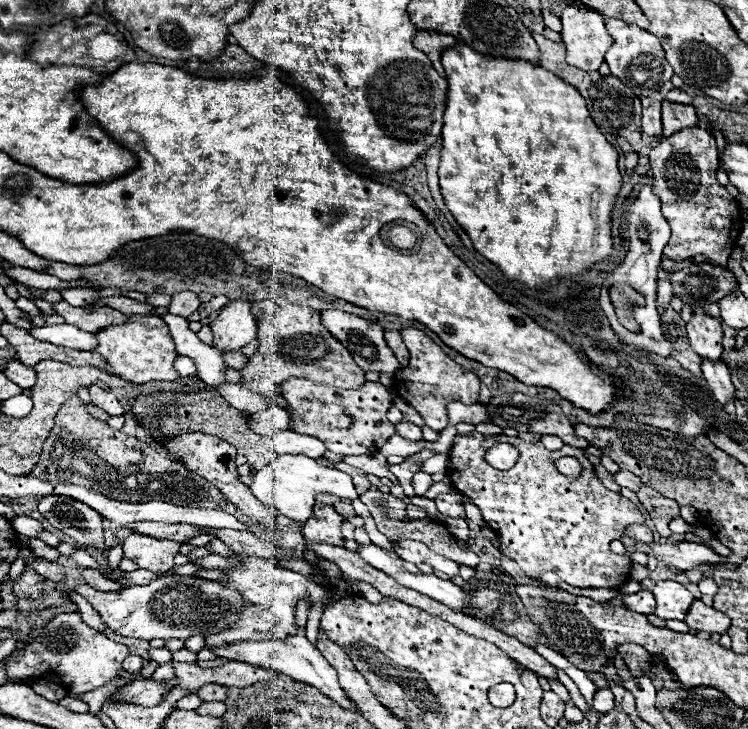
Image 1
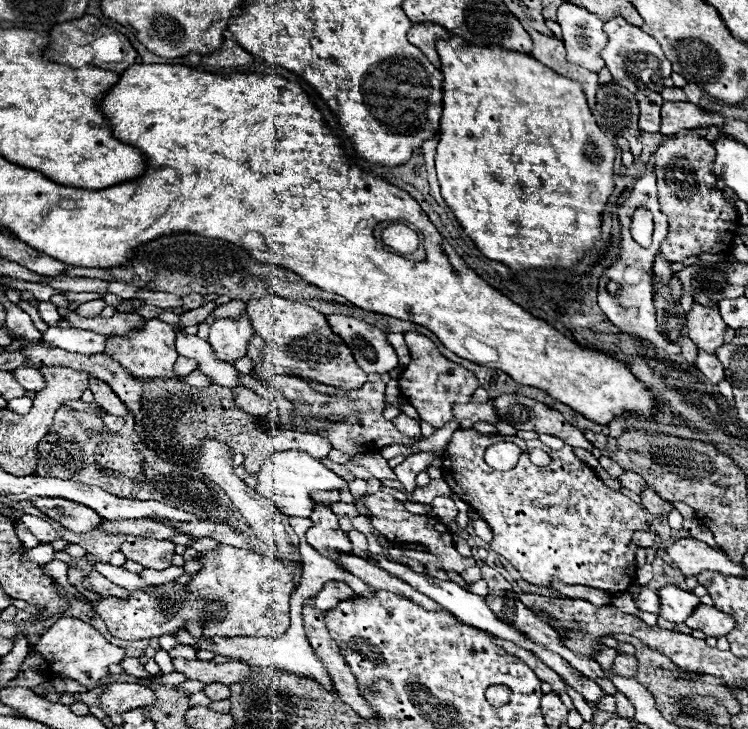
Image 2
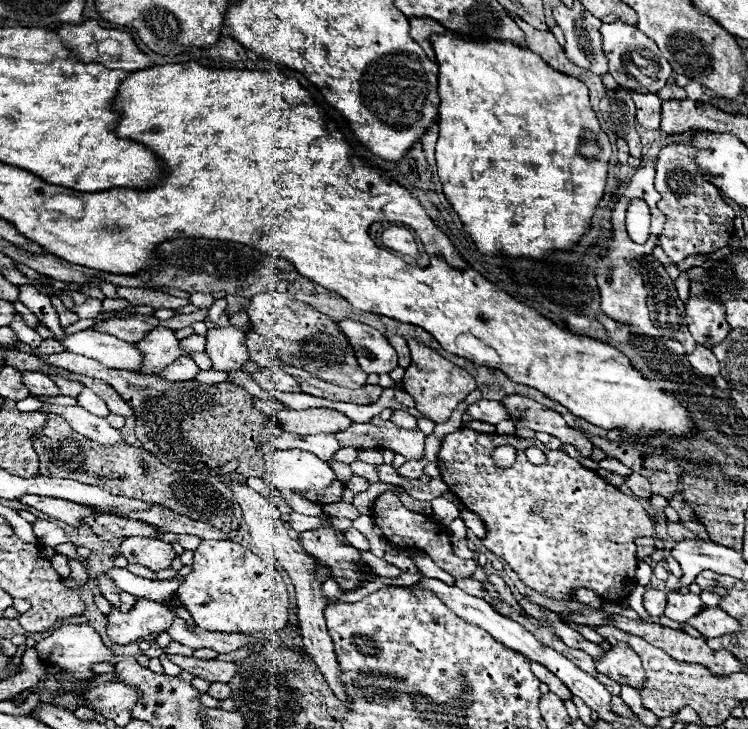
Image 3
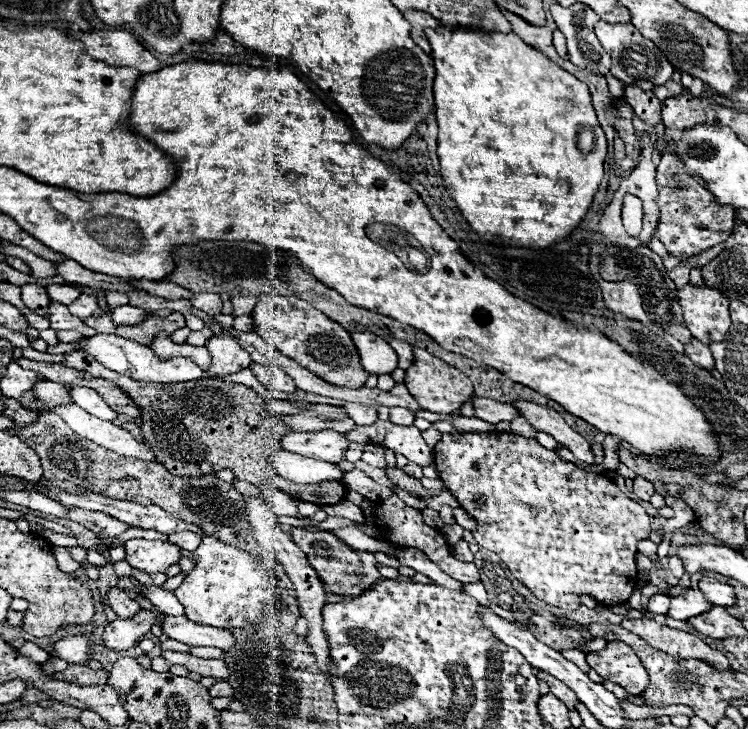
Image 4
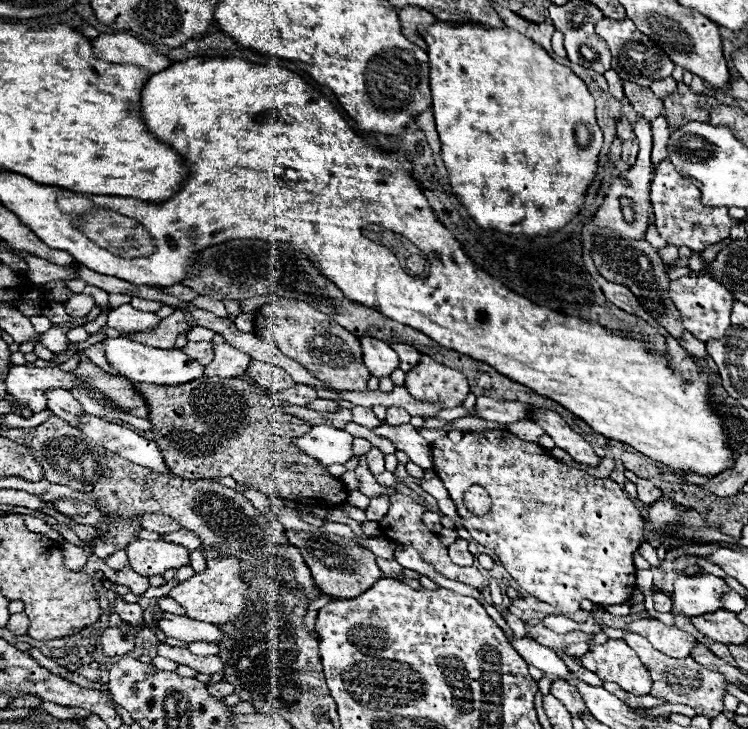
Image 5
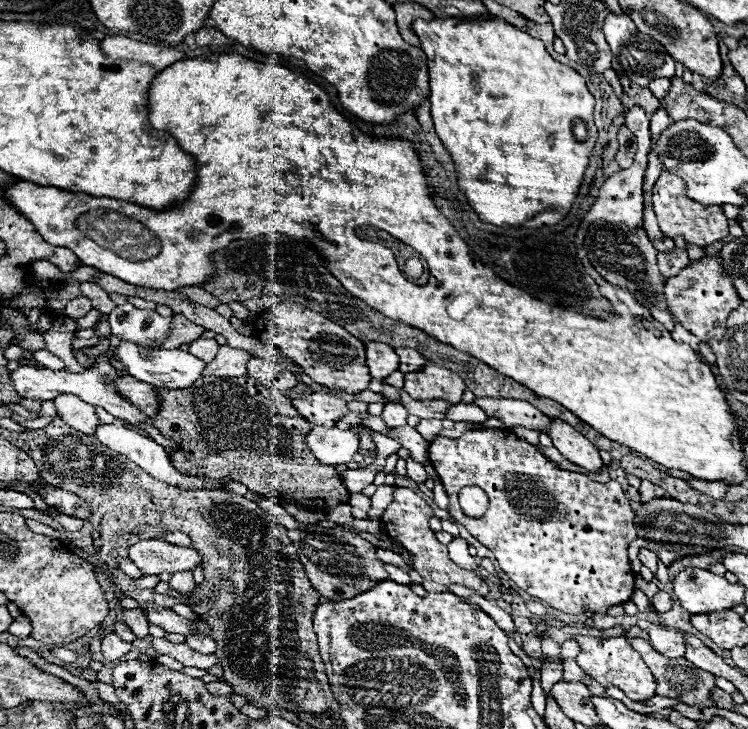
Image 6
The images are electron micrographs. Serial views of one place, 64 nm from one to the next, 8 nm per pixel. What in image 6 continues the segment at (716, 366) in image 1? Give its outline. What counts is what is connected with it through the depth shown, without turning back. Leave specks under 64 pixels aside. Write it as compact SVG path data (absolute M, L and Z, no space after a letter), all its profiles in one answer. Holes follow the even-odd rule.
M674 322L674 330L672 330L672 338L676 340L676 342L682 342L682 344L688 344L688 346L692 346L694 350L698 350L698 342L700 340L696 340L696 336L692 336L688 330L684 330L678 322Z

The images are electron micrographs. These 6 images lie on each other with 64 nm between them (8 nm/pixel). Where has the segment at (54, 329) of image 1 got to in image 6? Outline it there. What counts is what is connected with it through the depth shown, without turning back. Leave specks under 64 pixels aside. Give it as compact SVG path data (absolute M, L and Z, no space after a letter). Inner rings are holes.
M120 342L120 346L114 350L114 354L118 356L118 362L122 362L126 366L126 372L130 376L134 376L136 380L146 382L154 388L168 388L168 390L184 390L184 388L192 386L202 376L202 370L206 366L202 360L198 360L190 352L182 352L178 348L176 350L160 348L160 350L154 350L150 354L144 354L140 346L136 348L136 344Z

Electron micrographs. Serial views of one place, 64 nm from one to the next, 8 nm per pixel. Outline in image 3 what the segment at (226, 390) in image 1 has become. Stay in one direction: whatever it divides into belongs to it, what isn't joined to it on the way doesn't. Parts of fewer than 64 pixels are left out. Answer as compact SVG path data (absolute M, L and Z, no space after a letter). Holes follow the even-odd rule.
M274 396L272 398L264 398L264 400L254 400L254 406L258 410L262 410L264 414L272 414L272 416L276 416L284 408L284 404Z

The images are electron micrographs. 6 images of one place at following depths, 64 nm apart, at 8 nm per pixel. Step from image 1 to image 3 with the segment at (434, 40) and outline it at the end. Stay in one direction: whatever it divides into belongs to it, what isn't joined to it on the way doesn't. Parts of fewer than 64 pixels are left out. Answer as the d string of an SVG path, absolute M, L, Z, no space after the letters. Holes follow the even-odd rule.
M412 16L408 20L410 20L410 36L414 38L414 42L418 42L424 48L424 52L430 60L436 60L434 50L430 46L430 34L434 34L434 32L444 34L446 30L440 24L436 24L436 20L428 20L428 16Z

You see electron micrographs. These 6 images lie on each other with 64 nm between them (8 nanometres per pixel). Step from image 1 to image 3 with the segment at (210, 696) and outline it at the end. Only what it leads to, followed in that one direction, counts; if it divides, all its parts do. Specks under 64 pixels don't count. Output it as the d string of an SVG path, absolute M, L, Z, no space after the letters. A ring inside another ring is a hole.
M214 682L210 688L208 688L208 696L212 698L218 698L218 700L224 700L224 698L230 698L230 686L224 684L224 682Z

